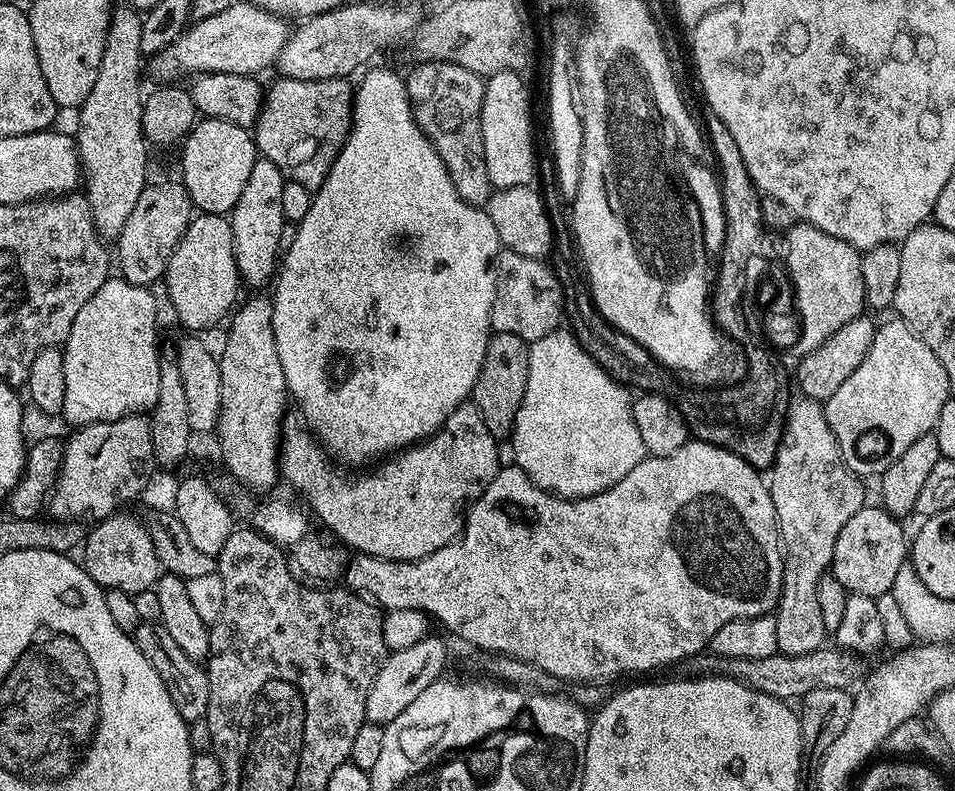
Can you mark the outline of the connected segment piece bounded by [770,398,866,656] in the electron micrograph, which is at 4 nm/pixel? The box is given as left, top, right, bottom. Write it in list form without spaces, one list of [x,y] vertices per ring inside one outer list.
[[[807,398],[793,399],[788,405],[788,421],[784,423],[784,438],[780,441],[780,449],[776,455],[776,460],[772,463],[770,475],[772,475],[772,480],[770,476],[770,491],[774,502],[774,510],[776,511],[776,526],[780,529],[780,542],[784,558],[784,581],[780,591],[780,602],[774,609],[776,618],[776,651],[781,656],[801,656],[825,647],[827,640],[824,639],[829,639],[830,633],[826,630],[826,622],[822,618],[822,602],[818,602],[818,586],[822,577],[831,569],[832,559],[834,558],[834,542],[838,542],[838,534],[842,534],[842,526],[846,526],[846,522],[850,522],[850,518],[854,518],[854,514],[858,514],[858,510],[865,507],[864,488],[860,485],[863,484],[861,477],[855,476],[844,464],[840,447],[834,438],[834,430],[830,430],[830,422],[826,422],[823,403],[819,400],[809,400]]]

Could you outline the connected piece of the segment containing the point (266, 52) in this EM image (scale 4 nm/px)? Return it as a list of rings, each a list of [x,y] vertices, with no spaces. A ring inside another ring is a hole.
[[[234,2],[222,14],[214,14],[214,18],[202,18],[189,23],[172,44],[165,46],[163,50],[154,56],[156,62],[157,81],[176,82],[179,76],[185,78],[201,72],[221,72],[222,74],[242,74],[243,76],[256,76],[263,68],[271,69],[276,63],[282,46],[286,46],[290,35],[289,21],[285,17],[276,15],[275,12],[267,12],[251,2]]]

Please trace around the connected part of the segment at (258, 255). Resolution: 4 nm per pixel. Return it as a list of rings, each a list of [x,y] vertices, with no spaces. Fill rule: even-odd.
[[[258,158],[254,162],[254,170],[250,170],[250,178],[242,190],[242,198],[232,208],[230,219],[232,222],[232,237],[234,238],[234,254],[236,255],[236,269],[240,272],[240,279],[252,290],[260,290],[264,283],[271,281],[278,271],[278,261],[281,259],[280,239],[285,218],[282,214],[282,186],[284,175],[274,166],[274,162]]]

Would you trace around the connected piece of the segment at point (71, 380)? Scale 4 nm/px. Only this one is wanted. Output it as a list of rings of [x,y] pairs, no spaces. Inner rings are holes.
[[[109,278],[88,302],[78,310],[78,318],[74,318],[74,326],[70,326],[70,334],[64,339],[62,351],[64,354],[64,369],[66,370],[66,402],[62,402],[62,420],[71,426],[86,424],[105,424],[123,416],[134,416],[147,413],[158,402],[158,374],[160,373],[161,349],[156,349],[156,300],[152,297],[153,289],[148,286],[131,284],[123,278]]]

